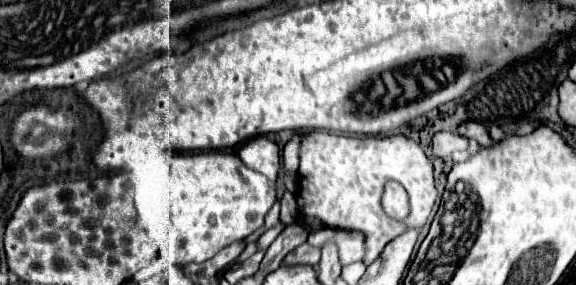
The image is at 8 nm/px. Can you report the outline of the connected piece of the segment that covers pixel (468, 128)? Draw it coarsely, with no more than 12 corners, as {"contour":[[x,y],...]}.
{"contour":[[464,123],[458,133],[476,139],[482,147],[492,147],[487,127],[480,123]]}

